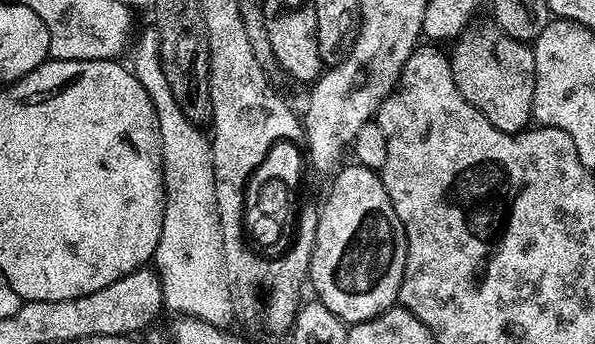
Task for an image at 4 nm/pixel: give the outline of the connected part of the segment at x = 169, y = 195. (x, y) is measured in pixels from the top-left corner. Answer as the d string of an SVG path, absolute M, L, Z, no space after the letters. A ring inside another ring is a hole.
M148 28L139 38L139 43L135 46L135 59L129 62L129 69L134 74L135 79L141 84L141 88L145 88L145 92L149 92L149 100L155 109L157 116L157 128L159 129L159 151L163 157L163 223L161 224L161 236L159 243L155 249L155 257L153 259L153 269L158 275L161 292L163 293L163 305L172 313L180 314L188 317L201 318L214 326L226 327L232 321L229 290L226 287L225 280L225 260L222 256L222 238L221 238L221 224L218 222L217 199L214 192L214 178L213 178L213 160L211 159L211 139L206 133L203 134L196 123L191 122L185 116L185 112L181 112L181 108L177 104L177 100L173 97L173 92L169 88L169 80L165 80L165 68L161 68L161 60L159 59L159 32L154 28Z

